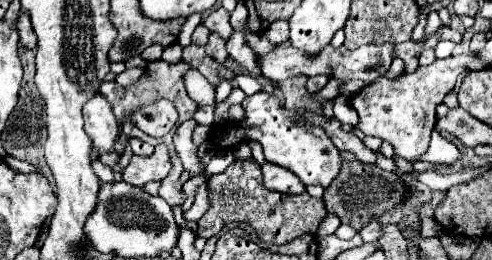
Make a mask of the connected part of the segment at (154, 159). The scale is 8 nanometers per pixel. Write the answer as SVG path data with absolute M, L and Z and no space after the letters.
M158 145L152 157L132 157L128 167L122 173L122 181L130 185L144 185L146 181L162 181L167 177L172 167L168 157L168 147Z

